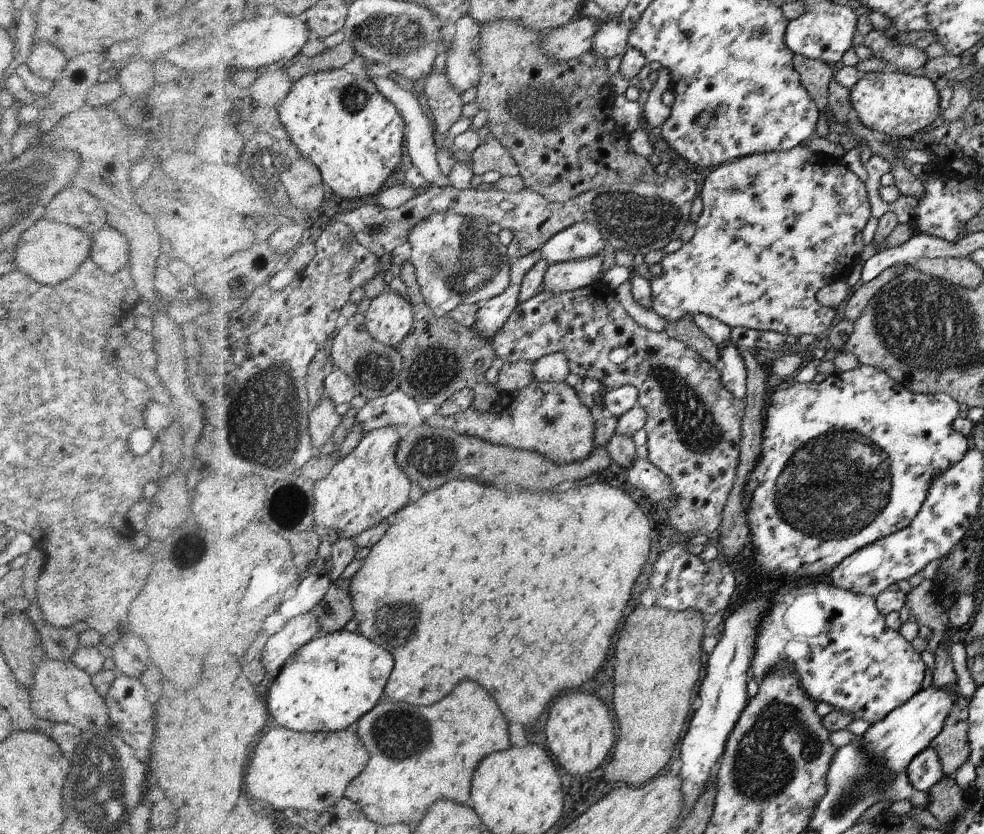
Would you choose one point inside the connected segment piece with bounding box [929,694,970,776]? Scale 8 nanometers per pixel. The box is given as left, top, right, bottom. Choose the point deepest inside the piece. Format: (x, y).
(951, 744)

